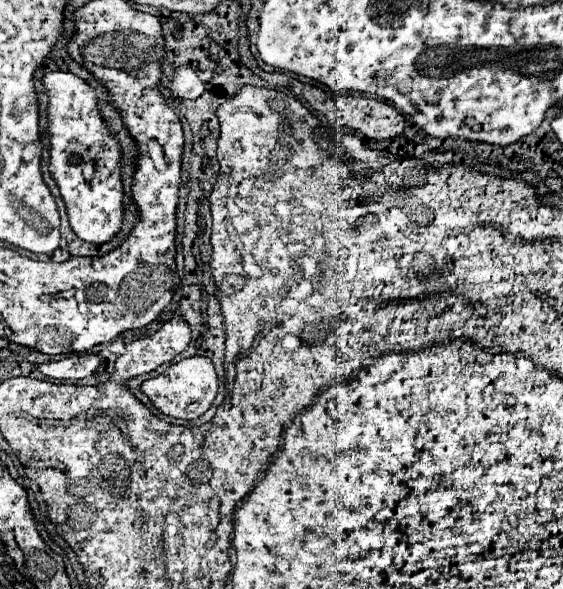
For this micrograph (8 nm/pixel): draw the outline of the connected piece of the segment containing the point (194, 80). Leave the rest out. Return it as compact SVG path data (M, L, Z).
M180 66L176 68L176 74L174 78L170 80L168 88L172 90L174 96L178 98L188 98L188 100L194 100L198 98L202 92L204 92L204 84L200 82L200 78L186 66Z

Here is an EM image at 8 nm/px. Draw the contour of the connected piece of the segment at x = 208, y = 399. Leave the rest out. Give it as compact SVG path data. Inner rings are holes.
M190 356L180 362L170 364L160 376L146 380L142 384L142 392L152 400L152 404L162 414L182 418L182 420L194 420L202 416L214 402L216 392L218 392L218 376L216 376L216 370L210 358Z

